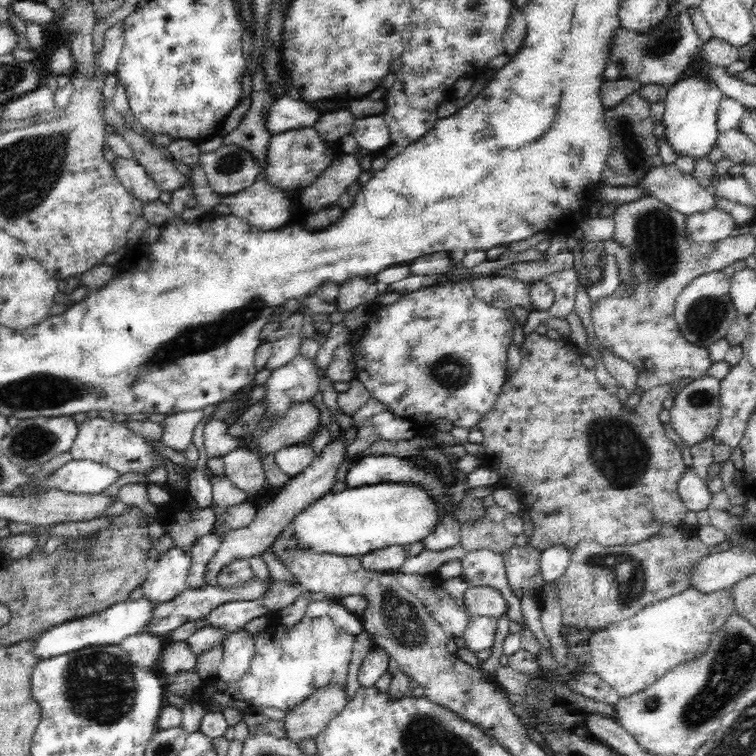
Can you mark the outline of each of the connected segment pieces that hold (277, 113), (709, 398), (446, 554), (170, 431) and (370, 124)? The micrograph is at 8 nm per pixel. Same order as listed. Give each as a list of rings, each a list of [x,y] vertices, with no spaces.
[[[288,95],[279,96],[265,112],[265,125],[273,137],[274,134],[294,130],[297,128],[310,128],[323,115],[324,112],[315,109],[310,103],[302,99],[294,99]]]
[[[706,375],[694,379],[680,390],[680,394],[674,396],[674,404],[669,409],[670,423],[684,445],[691,447],[714,435],[721,418],[720,385],[721,381]]]
[[[459,544],[446,550],[424,549],[420,554],[408,557],[399,568],[404,574],[429,575],[450,560],[462,560],[467,552]]]
[[[188,410],[168,414],[160,425],[164,428],[161,442],[176,451],[188,450],[193,431],[203,418],[207,410]]]
[[[383,115],[357,118],[350,133],[356,139],[359,149],[366,152],[387,149],[392,145],[389,126]]]

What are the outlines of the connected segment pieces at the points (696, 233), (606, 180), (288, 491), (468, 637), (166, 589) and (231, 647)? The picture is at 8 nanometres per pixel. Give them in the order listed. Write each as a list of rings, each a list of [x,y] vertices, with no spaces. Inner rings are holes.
[[[712,208],[706,213],[688,215],[686,218],[686,231],[693,242],[718,242],[732,237],[735,228],[732,215],[718,208]]]
[[[638,91],[626,93],[624,100],[614,108],[607,109],[604,122],[610,131],[612,147],[601,175],[601,184],[614,187],[634,187],[636,182],[656,166],[665,166],[656,144],[654,122],[651,117],[650,101],[640,97]]]
[[[342,430],[340,437],[330,441],[310,466],[307,466],[300,474],[291,477],[282,488],[275,491],[271,501],[266,506],[257,509],[254,520],[248,526],[227,531],[221,541],[220,548],[216,550],[216,554],[212,556],[212,560],[206,568],[206,585],[216,586],[220,571],[233,560],[249,559],[262,552],[268,552],[269,546],[286,528],[286,524],[292,522],[296,514],[300,514],[310,502],[316,502],[318,498],[322,498],[322,495],[331,491],[331,487],[337,482],[338,468],[346,459],[346,446],[348,444],[344,443],[344,433]]]
[[[490,616],[469,617],[466,631],[462,637],[465,648],[473,653],[479,652],[479,650],[492,649],[496,640],[496,622],[498,619]]]
[[[176,544],[168,551],[160,553],[142,584],[142,597],[161,605],[182,594],[187,589],[190,562],[192,553],[178,548]]]
[[[245,630],[232,633],[222,642],[223,658],[216,675],[222,682],[233,683],[244,678],[250,671],[256,648],[253,636]]]

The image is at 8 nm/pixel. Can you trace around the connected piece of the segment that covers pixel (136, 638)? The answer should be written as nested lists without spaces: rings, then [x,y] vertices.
[[[133,635],[120,645],[136,666],[145,671],[155,670],[161,662],[164,642],[151,635]]]

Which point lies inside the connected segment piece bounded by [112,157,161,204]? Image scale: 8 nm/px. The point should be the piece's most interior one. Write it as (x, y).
(134, 178)

